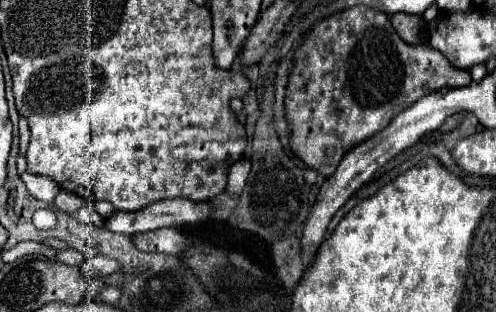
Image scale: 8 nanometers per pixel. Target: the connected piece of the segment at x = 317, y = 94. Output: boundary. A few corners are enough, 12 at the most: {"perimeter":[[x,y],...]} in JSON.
{"perimeter":[[388,15],[316,23],[286,93],[320,175],[400,109],[472,79]]}

